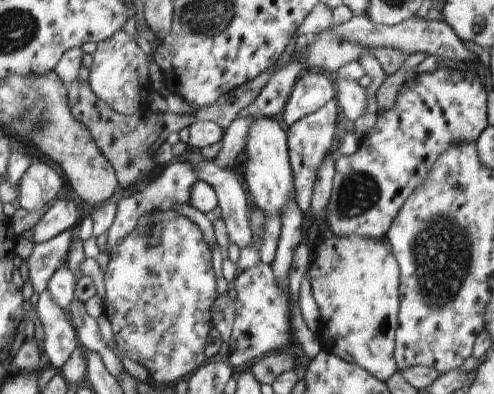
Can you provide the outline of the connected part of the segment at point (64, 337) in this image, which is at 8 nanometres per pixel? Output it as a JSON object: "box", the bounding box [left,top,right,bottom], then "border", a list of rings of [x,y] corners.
{"box":[34,289,80,371],"border":[[[47,289],[39,295],[36,303],[34,314],[40,319],[44,330],[42,353],[45,363],[60,371],[80,343],[67,312],[51,300]]]}

